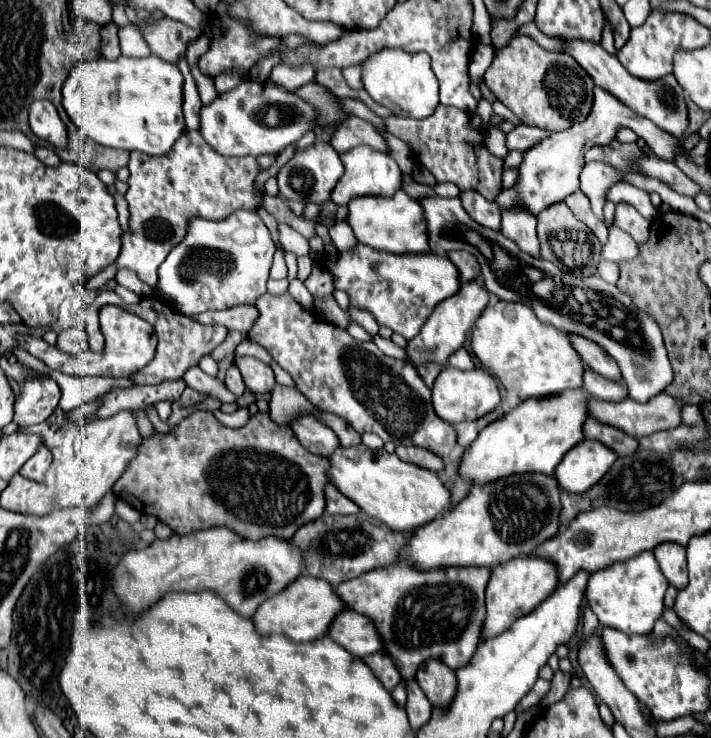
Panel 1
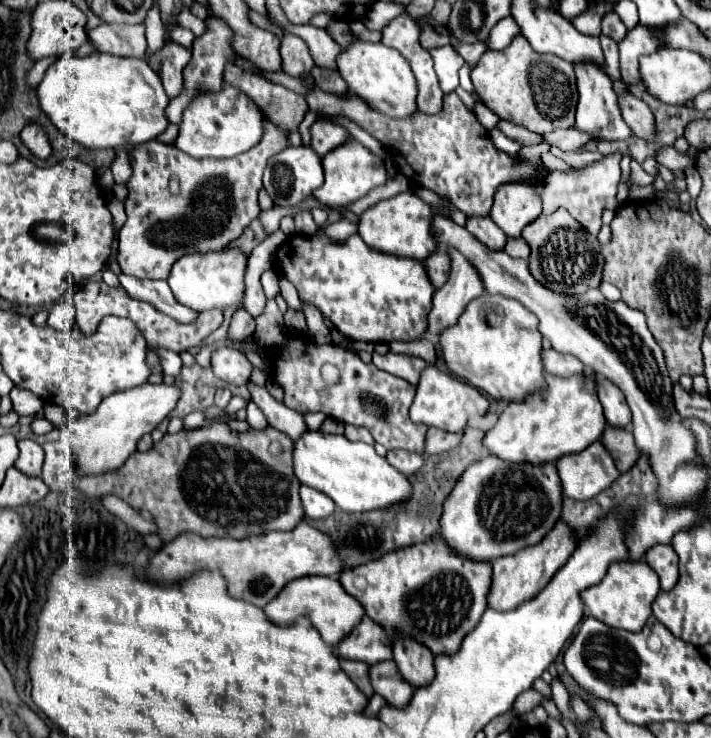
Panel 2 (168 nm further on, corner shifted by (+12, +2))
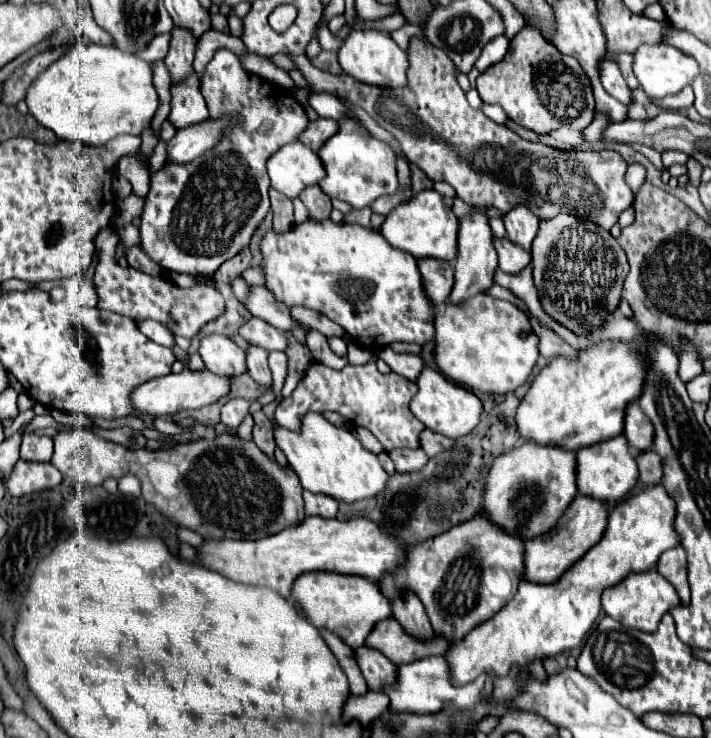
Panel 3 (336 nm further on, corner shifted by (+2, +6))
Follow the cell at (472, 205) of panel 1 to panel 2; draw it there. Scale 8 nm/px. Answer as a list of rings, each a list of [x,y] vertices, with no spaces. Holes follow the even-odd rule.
[[[480,216],[468,218],[466,228],[476,240],[480,240],[490,250],[504,250],[504,242],[508,240],[508,236],[488,216],[484,216],[484,218],[480,218]]]

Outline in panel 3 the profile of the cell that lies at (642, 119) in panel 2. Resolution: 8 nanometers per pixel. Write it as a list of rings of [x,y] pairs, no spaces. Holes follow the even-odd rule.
[[[606,58],[606,62],[602,62],[602,84],[608,90],[608,94],[614,96],[616,100],[620,100],[622,104],[630,106],[634,102],[632,90],[624,82],[624,78],[622,78],[622,74],[620,74],[614,58]]]

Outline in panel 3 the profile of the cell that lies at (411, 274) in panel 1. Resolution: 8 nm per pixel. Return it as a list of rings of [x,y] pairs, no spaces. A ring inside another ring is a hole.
[[[306,220],[304,224],[296,224],[292,226],[286,234],[276,234],[276,232],[268,232],[260,244],[262,248],[262,266],[264,266],[264,274],[266,274],[266,286],[270,286],[270,290],[274,290],[274,294],[278,294],[278,298],[282,298],[282,302],[286,302],[290,308],[294,304],[300,304],[300,306],[306,306],[306,308],[312,308],[324,316],[328,316],[332,322],[340,324],[354,342],[362,344],[364,348],[370,348],[370,350],[380,350],[382,346],[388,346],[392,342],[416,342],[416,344],[426,344],[430,340],[434,340],[434,316],[436,316],[436,308],[432,304],[432,300],[428,298],[426,290],[424,290],[424,282],[422,282],[422,274],[418,274],[418,260],[404,252],[404,250],[398,250],[394,246],[390,246],[390,242],[386,242],[386,238],[382,238],[380,232],[374,232],[370,228],[364,228],[364,226],[358,226],[358,224],[334,224],[332,220]]]

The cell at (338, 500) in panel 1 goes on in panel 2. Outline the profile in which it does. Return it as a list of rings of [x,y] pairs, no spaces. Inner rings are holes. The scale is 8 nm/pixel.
[[[302,486],[300,488],[300,500],[302,500],[302,508],[304,508],[304,518],[326,518],[334,512],[336,504],[326,496],[326,494],[318,494],[312,488]]]

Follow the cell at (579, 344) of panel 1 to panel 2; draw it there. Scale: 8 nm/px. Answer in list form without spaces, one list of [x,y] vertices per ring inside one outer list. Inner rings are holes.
[[[596,376],[596,384],[598,384],[598,396],[604,406],[604,416],[608,424],[626,428],[632,422],[632,418],[630,418],[630,408],[624,400],[624,394],[612,382],[606,382],[606,378],[602,376]]]

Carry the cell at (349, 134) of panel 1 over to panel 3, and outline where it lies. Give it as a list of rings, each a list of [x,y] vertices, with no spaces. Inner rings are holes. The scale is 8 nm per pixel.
[[[318,118],[316,122],[310,122],[310,126],[306,128],[306,132],[302,134],[302,138],[298,138],[302,144],[310,146],[314,152],[318,152],[328,138],[332,138],[338,132],[338,122],[336,120],[328,120],[328,118]]]

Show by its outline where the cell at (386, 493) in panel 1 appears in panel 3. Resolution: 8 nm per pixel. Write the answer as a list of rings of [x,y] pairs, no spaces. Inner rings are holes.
[[[308,414],[296,432],[276,428],[274,442],[286,454],[288,464],[298,474],[302,486],[310,492],[328,494],[352,504],[364,498],[374,498],[388,486],[390,476],[382,468],[378,456],[366,450],[348,430],[332,426],[322,414]]]

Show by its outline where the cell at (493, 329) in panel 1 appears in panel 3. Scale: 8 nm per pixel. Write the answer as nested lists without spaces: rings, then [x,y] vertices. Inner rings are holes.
[[[478,294],[474,298],[468,298],[466,302],[462,302],[462,306],[448,304],[444,312],[436,312],[434,324],[436,324],[436,364],[438,368],[450,380],[470,390],[482,390],[482,392],[494,392],[494,394],[512,392],[528,380],[540,356],[538,336],[534,334],[528,316],[512,302],[496,300],[490,294]]]

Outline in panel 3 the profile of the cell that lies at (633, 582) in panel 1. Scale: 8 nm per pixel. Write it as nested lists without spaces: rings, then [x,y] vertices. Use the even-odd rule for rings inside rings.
[[[658,570],[632,572],[622,582],[602,592],[602,610],[606,612],[606,616],[642,632],[654,632],[658,628],[662,614],[666,614],[672,606],[678,606],[678,604],[680,604],[680,598],[674,586],[662,574],[658,574]]]

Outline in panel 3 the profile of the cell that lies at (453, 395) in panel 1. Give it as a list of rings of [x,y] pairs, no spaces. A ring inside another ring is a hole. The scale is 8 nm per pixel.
[[[424,368],[416,384],[418,384],[418,394],[410,402],[410,410],[426,428],[456,440],[460,436],[466,436],[470,430],[474,430],[474,426],[480,422],[480,414],[482,414],[480,398],[474,392],[448,380],[442,372],[434,368]]]

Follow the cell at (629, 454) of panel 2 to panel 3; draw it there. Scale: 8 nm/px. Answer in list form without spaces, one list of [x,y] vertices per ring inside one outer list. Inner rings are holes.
[[[654,450],[638,452],[636,462],[638,462],[638,472],[640,472],[642,484],[648,484],[648,486],[660,484],[662,466],[660,466],[660,458],[658,458],[658,454],[654,454]]]

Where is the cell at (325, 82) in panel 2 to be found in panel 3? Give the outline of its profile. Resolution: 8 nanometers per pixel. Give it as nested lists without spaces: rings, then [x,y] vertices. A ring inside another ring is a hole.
[[[320,52],[316,58],[310,60],[316,68],[332,72],[332,74],[342,74],[342,66],[338,64],[338,56],[336,52]]]

